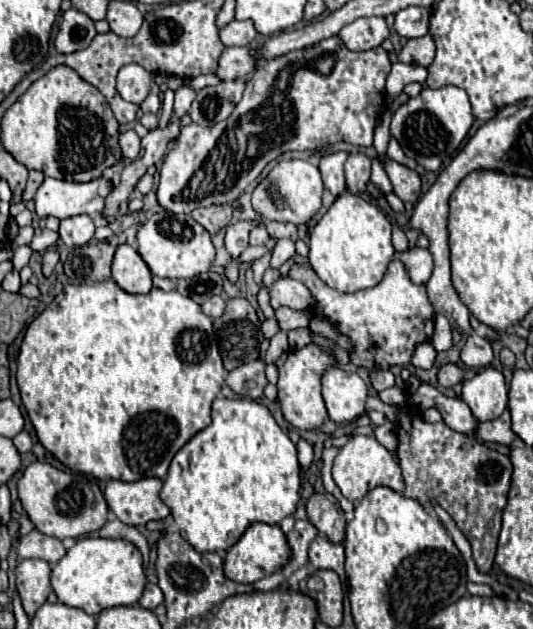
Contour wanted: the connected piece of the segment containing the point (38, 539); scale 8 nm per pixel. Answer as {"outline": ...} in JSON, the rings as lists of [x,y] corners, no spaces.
{"outline":[[[33,529],[31,533],[27,533],[27,535],[23,535],[19,539],[17,555],[21,559],[37,557],[37,559],[47,561],[49,565],[55,565],[65,555],[65,547],[63,547],[63,543],[59,539],[43,535],[37,529]]]}

